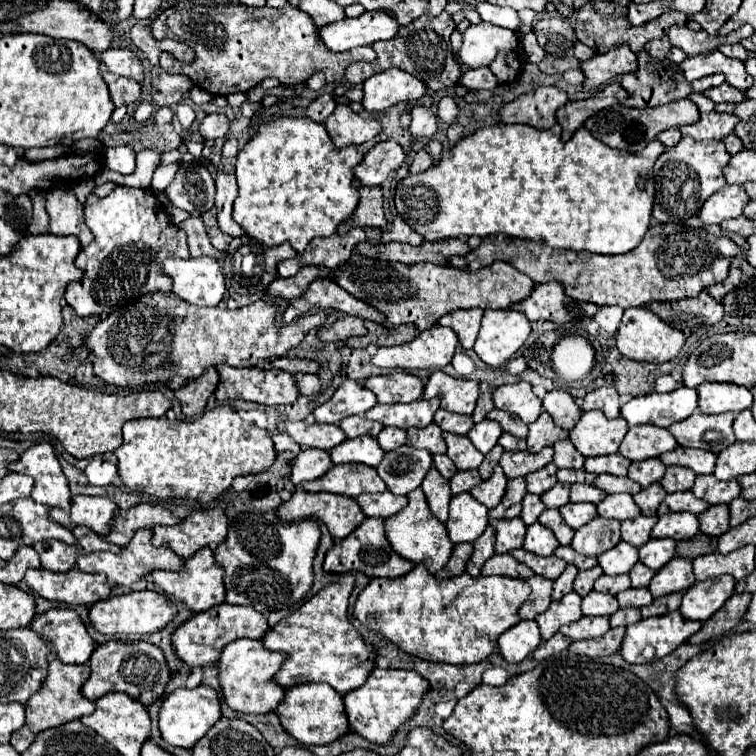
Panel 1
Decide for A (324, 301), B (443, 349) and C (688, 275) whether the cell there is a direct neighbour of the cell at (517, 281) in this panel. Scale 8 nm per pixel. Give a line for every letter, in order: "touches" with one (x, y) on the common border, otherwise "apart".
A: touches (361, 300)
B: touches (428, 328)
C: touches (494, 262)

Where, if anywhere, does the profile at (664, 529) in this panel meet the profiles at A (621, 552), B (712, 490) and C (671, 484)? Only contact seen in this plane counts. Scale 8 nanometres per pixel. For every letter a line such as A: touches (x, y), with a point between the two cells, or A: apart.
A: apart
B: apart
C: apart

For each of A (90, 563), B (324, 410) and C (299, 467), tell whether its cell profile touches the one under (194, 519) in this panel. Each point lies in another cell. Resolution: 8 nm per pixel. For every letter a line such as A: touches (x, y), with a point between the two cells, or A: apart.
A: touches (164, 545)
B: apart
C: apart

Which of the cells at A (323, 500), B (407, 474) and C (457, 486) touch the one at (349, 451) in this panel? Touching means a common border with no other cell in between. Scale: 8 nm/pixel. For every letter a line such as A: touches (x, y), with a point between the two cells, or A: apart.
A: apart
B: touches (381, 460)
C: apart

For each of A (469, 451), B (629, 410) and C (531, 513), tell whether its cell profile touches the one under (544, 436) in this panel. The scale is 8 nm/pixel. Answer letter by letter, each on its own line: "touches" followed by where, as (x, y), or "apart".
A: apart
B: apart
C: apart

